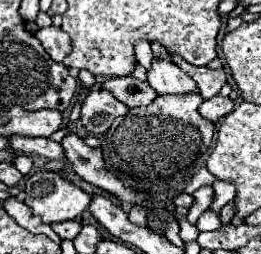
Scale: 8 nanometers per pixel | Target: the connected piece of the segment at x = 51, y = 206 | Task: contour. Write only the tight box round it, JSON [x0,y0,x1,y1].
[25,172,91,224]

